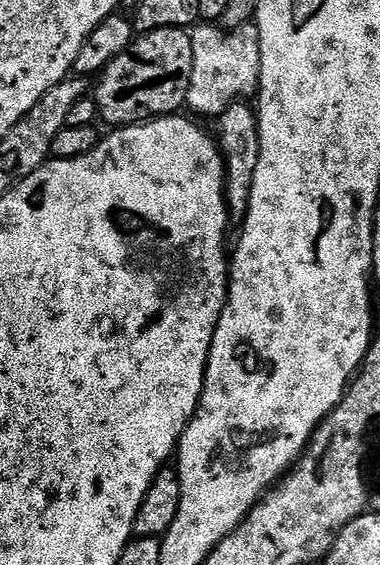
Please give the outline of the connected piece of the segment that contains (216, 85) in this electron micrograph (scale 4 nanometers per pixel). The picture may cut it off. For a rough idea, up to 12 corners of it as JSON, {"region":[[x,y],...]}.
{"region":[[257,22],[190,31],[186,107],[217,117],[257,96]]}

